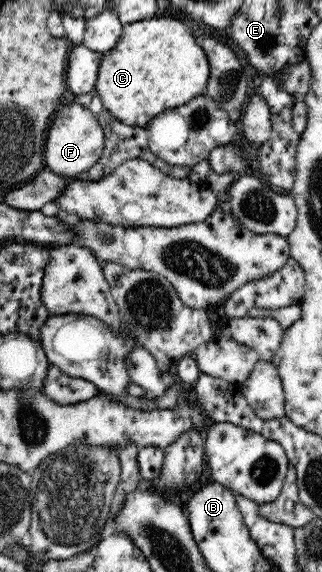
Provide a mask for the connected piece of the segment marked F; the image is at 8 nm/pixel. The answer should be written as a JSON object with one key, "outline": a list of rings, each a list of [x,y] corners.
{"outline":[[[73,101],[67,106],[61,106],[55,114],[55,120],[48,128],[43,158],[45,158],[44,166],[49,168],[45,170],[61,174],[62,177],[84,177],[93,164],[101,158],[105,146],[103,127],[97,117],[82,104]]]}

